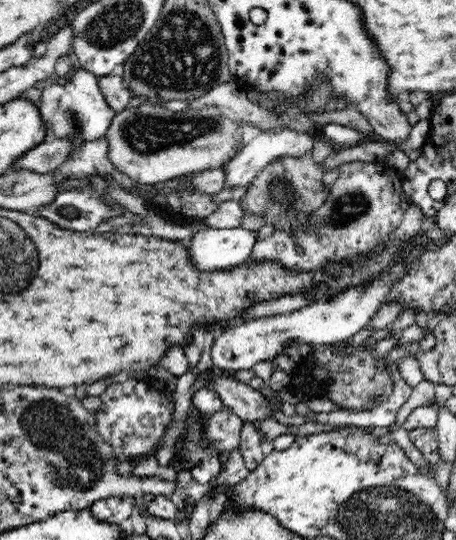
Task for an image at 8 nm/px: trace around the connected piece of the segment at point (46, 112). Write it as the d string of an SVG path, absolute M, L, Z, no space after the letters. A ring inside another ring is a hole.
M76 65L65 80L50 81L41 92L37 105L47 127L47 139L68 138L75 145L73 152L69 152L70 155L65 158L67 161L87 141L105 136L113 122L113 116L117 114L116 110L108 106L97 80L98 76Z

